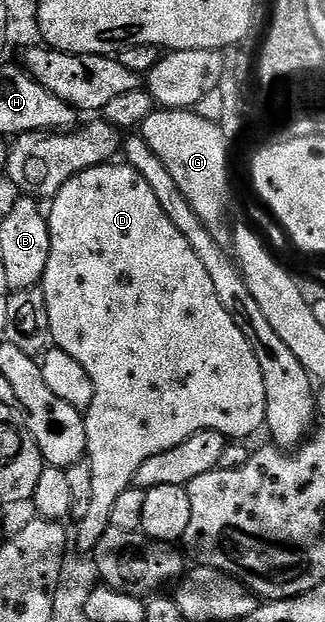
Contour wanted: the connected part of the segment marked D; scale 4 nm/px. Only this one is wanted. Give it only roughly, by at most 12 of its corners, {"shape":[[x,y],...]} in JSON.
{"shape":[[131,164],[49,201],[92,378],[86,554],[136,470],[266,422],[260,362]]}

